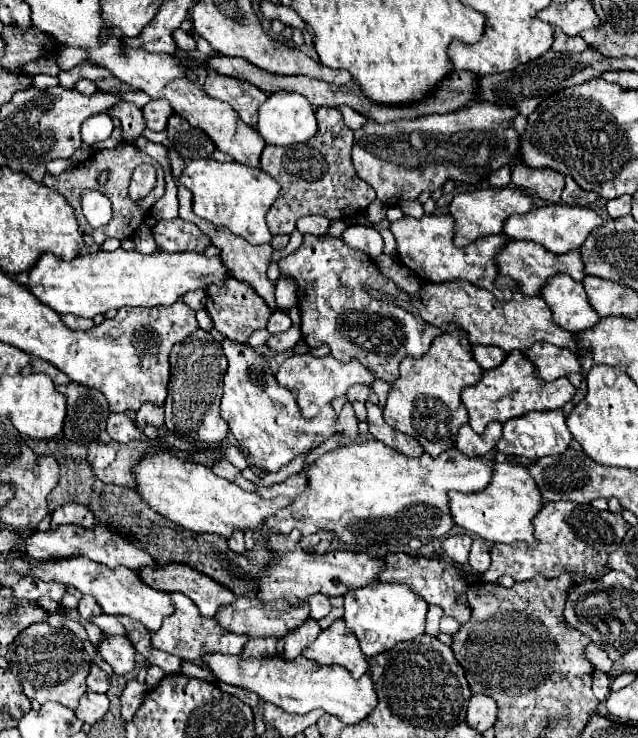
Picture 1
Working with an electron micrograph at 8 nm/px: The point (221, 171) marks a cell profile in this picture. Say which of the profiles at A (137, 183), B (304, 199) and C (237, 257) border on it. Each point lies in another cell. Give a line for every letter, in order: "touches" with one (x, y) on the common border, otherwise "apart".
A: apart
B: touches (273, 203)
C: touches (216, 224)

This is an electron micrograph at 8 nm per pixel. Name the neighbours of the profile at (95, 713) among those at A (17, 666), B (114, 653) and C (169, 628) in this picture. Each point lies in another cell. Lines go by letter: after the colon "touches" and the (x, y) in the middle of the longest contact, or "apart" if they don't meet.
A: touches (79, 700)
B: apart
C: apart

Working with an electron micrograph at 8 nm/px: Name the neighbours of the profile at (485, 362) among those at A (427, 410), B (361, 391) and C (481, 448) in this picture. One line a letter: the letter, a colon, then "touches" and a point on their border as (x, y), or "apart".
A: touches (476, 360)
B: apart
C: apart

